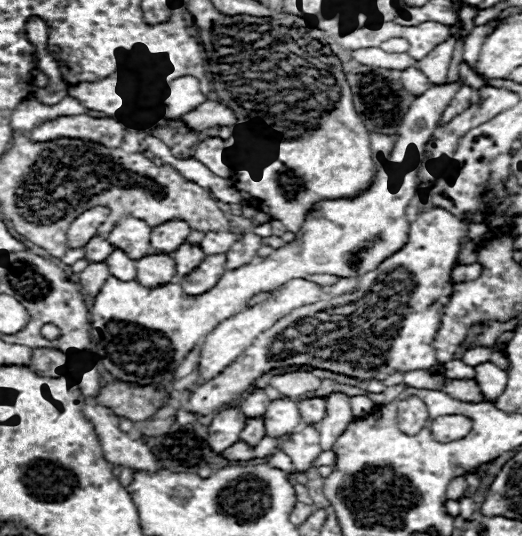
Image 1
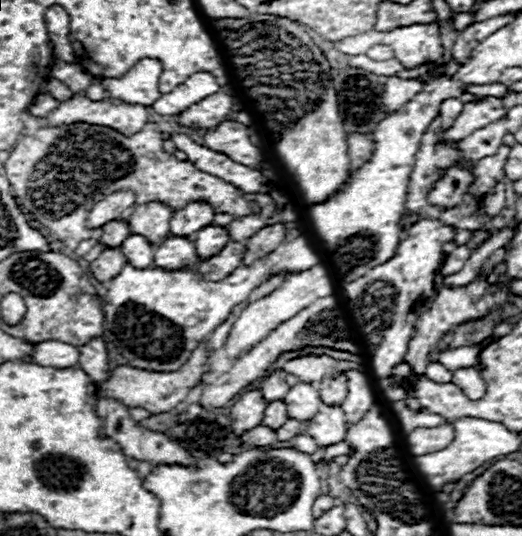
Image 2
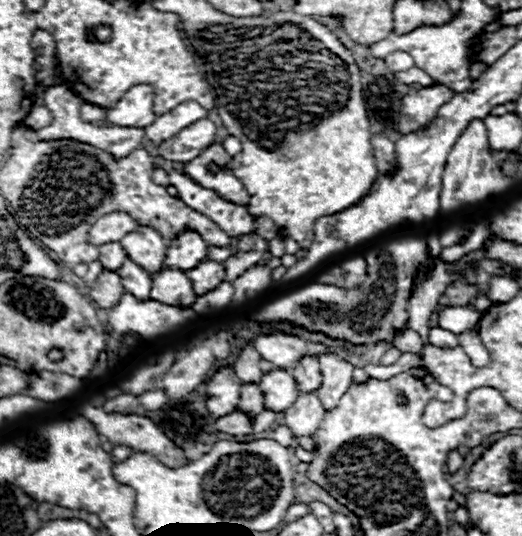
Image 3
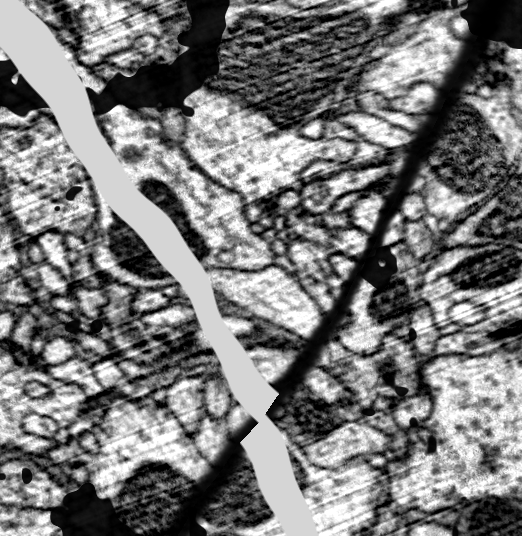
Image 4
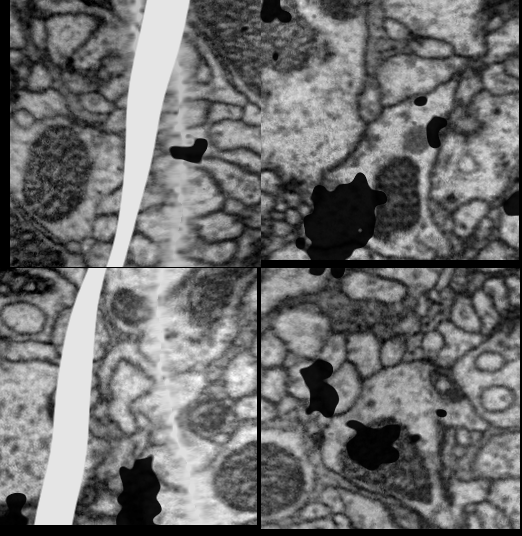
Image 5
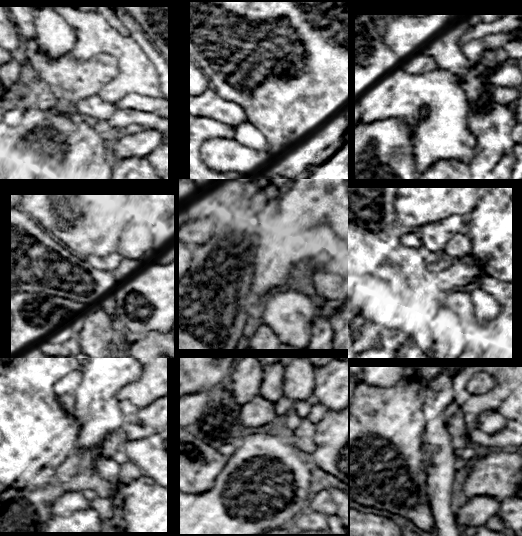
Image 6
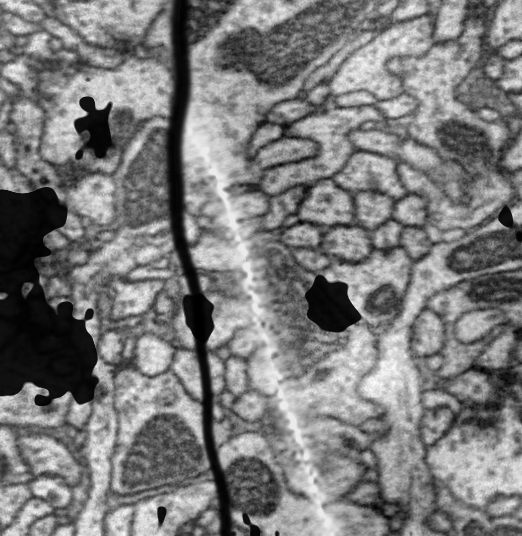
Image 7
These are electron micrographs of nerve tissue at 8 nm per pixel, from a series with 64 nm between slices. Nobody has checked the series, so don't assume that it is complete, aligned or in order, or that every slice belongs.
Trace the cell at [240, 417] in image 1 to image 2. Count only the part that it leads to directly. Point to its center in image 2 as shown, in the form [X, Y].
[249, 410]

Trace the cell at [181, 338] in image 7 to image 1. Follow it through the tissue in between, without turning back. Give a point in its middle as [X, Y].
[339, 415]

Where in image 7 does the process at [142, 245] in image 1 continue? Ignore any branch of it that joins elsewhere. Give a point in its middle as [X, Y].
[372, 207]

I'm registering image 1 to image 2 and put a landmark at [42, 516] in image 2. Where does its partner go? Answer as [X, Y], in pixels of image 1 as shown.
[31, 522]

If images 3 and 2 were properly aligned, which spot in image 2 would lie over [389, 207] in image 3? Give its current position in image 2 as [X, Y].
[358, 191]

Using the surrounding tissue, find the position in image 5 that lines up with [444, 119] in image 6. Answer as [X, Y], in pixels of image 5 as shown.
[464, 103]

